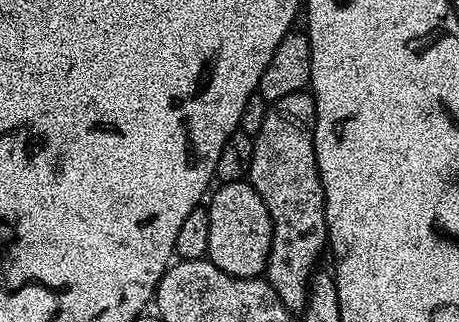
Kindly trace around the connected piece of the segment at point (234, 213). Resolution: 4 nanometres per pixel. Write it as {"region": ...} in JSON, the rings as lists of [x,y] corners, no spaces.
{"region":[[[247,181],[220,183],[211,192],[206,210],[210,217],[207,259],[218,265],[222,273],[230,273],[234,277],[255,279],[263,276],[268,269],[268,254],[272,244],[272,218],[252,184]]]}

